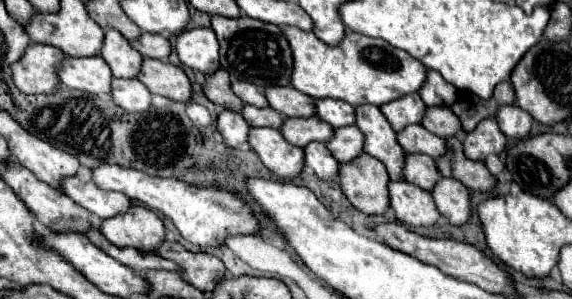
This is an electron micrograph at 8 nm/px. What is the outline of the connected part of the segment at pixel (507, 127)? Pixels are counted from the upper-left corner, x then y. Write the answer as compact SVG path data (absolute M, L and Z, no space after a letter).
M516 104L512 106L500 106L498 114L496 114L496 122L500 126L500 130L508 136L508 138L516 138L516 140L524 140L530 136L530 128L532 128L532 116L526 114L522 108L518 108Z

